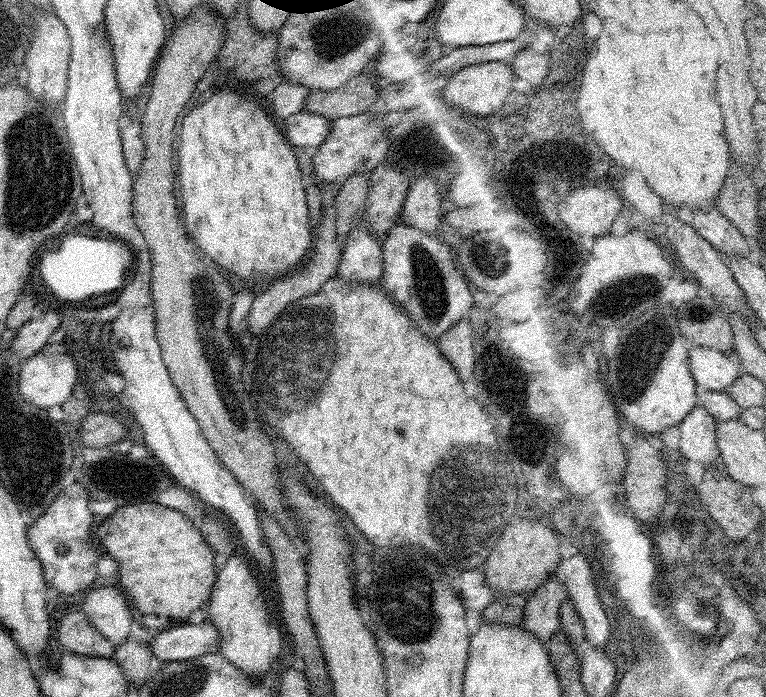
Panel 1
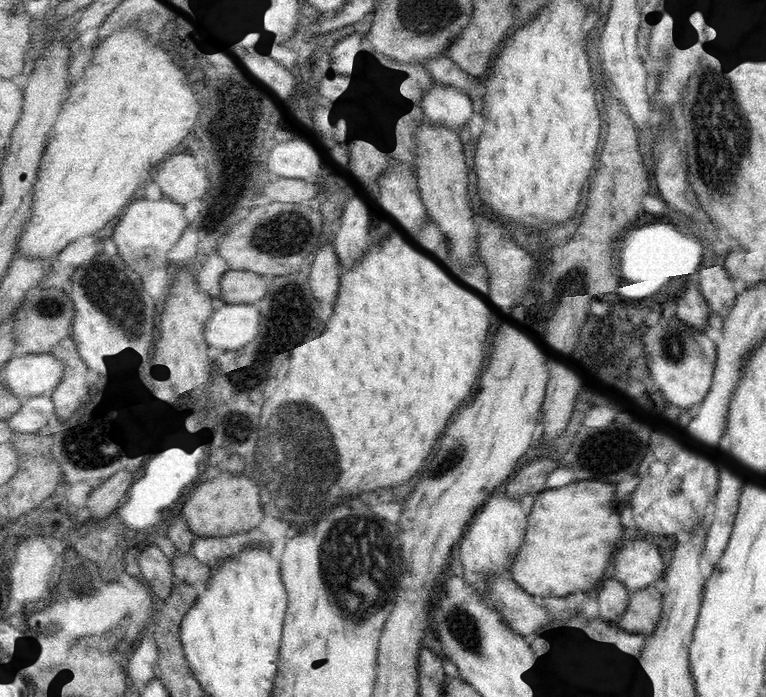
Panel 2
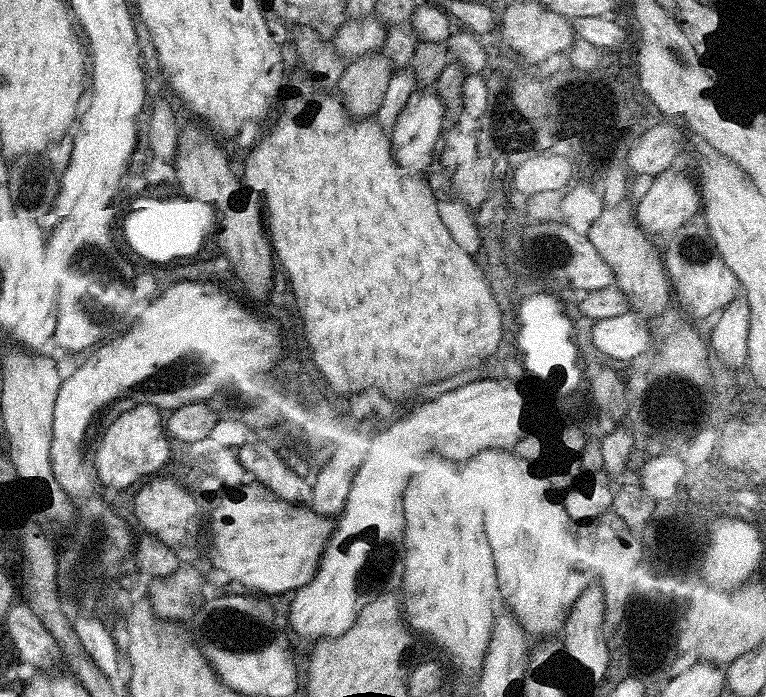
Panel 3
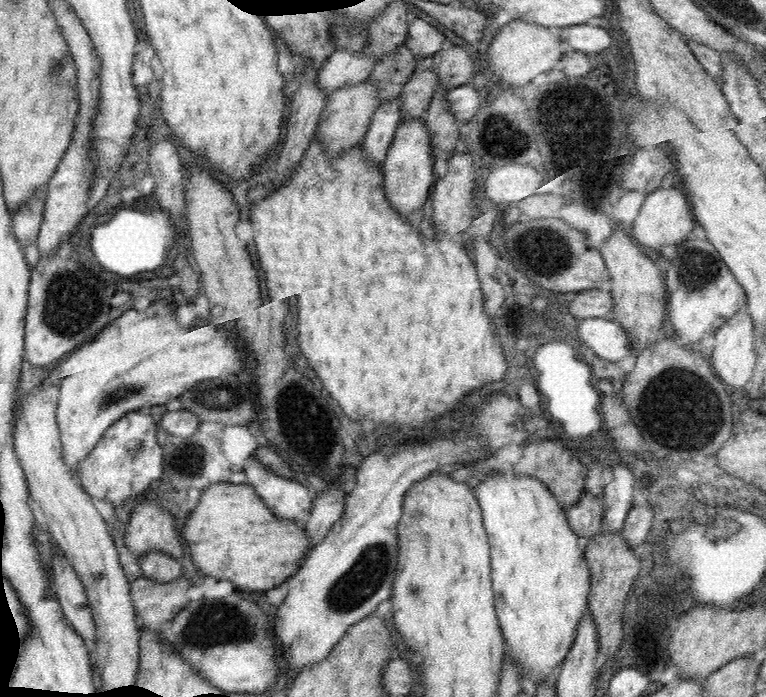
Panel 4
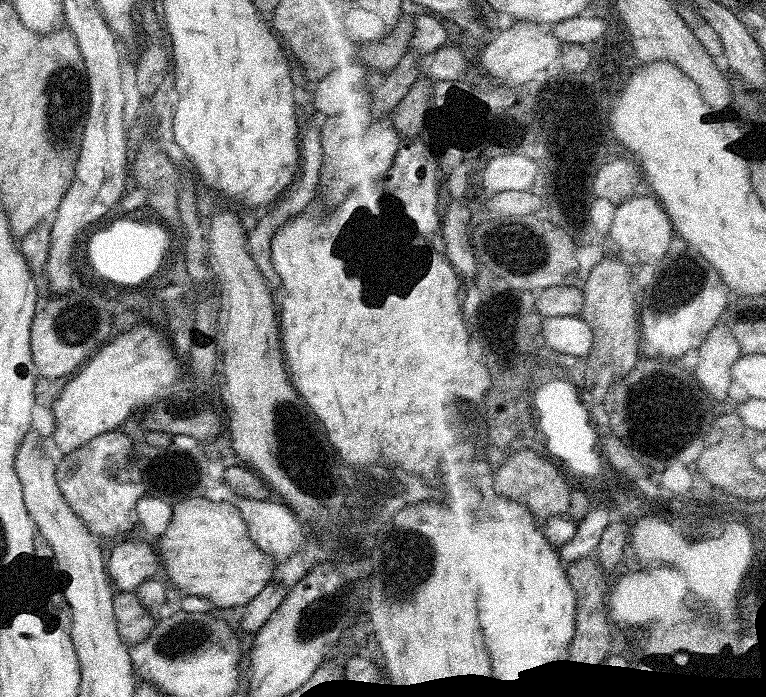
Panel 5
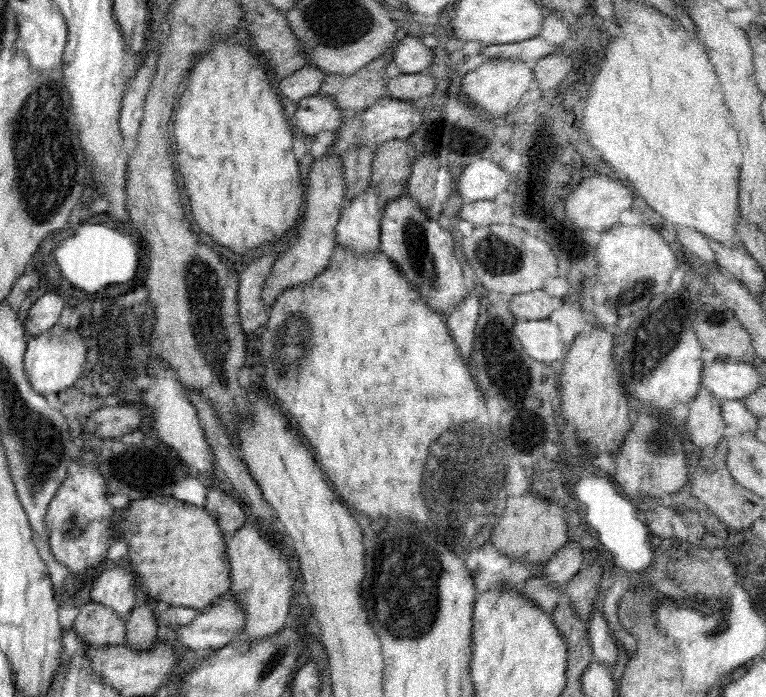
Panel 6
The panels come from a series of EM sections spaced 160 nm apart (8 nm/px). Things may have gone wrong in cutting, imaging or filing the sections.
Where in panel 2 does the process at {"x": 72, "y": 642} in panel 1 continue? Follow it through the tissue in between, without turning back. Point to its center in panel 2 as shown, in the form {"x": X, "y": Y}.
{"x": 644, "y": 612}

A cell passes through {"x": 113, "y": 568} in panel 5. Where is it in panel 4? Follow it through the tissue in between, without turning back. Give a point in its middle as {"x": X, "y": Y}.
{"x": 150, "y": 528}

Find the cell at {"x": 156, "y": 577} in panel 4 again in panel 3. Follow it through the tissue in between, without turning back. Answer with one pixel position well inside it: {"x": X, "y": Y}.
{"x": 152, "y": 557}

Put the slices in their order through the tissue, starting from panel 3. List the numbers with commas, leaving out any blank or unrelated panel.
3, 4, 5, 2, 6, 1

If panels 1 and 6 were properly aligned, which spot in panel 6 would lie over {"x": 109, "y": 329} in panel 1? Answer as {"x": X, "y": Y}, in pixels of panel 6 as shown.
{"x": 107, "y": 324}

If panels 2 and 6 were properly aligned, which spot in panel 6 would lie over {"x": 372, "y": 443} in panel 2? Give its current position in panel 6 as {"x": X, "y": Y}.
{"x": 389, "y": 451}

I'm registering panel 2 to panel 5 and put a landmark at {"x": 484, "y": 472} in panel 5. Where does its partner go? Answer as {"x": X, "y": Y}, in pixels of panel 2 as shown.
{"x": 272, "y": 475}

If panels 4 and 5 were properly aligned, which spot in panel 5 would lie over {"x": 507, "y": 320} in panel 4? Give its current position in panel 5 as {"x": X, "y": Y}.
{"x": 492, "y": 317}

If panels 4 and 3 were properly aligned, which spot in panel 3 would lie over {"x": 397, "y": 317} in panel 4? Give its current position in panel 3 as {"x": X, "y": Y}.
{"x": 388, "y": 317}

